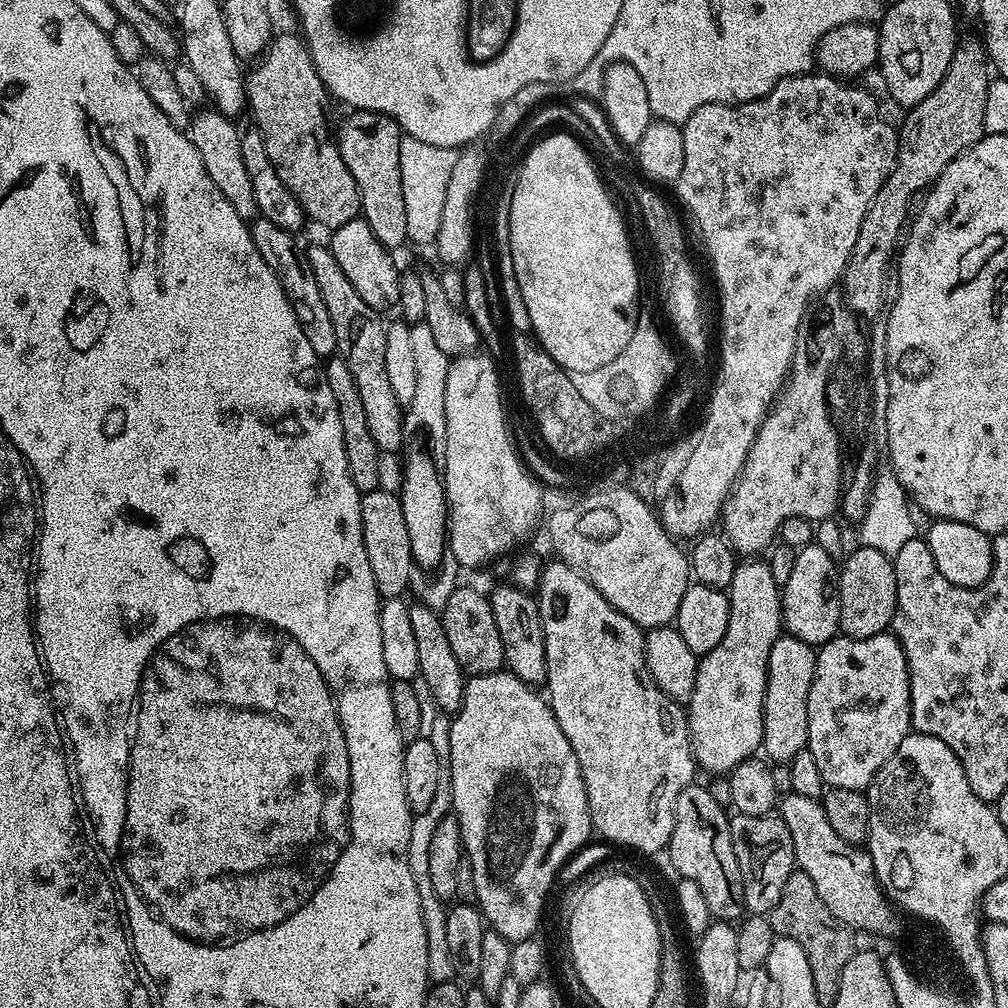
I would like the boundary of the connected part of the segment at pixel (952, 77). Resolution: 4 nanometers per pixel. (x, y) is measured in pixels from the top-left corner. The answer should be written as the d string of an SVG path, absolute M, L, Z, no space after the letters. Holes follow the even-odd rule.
M961 39L956 52L946 66L942 82L922 102L907 109L903 120L898 124L898 150L896 164L891 174L882 182L866 218L862 218L862 230L858 230L858 242L844 267L842 288L844 300L849 312L857 317L872 320L885 307L884 287L890 284L890 269L894 257L902 244L906 225L910 220L908 207L916 195L932 187L936 179L970 146L974 146L984 135L986 118L986 90L990 79L990 61L985 45L976 40ZM921 191L921 192L920 192ZM920 192L920 193L919 193ZM884 304L884 305L883 305Z

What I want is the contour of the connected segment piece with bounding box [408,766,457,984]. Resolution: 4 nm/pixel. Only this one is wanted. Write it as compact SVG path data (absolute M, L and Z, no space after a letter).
M447 766L438 778L438 794L434 794L434 802L425 812L413 815L410 826L410 842L408 843L408 861L410 874L414 874L414 882L418 886L418 894L422 902L422 914L426 926L426 950L428 951L428 978L432 984L447 984L457 979L454 962L450 962L450 949L446 943L446 914L448 908L445 901L434 894L434 886L430 886L430 842L434 839L434 830L438 830L438 822L452 812L452 779Z

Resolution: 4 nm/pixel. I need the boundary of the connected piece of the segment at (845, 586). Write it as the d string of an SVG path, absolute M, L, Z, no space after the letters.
M863 546L849 551L838 568L840 581L840 632L855 640L865 640L879 632L891 629L896 613L896 571L892 557L882 550Z

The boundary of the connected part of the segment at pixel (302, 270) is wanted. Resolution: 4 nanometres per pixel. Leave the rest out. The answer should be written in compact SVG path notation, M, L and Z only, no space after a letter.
M263 218L251 221L252 241L258 246L258 254L262 254L262 262L274 270L290 306L294 310L294 318L298 318L298 326L302 326L302 334L310 341L314 354L321 358L332 358L337 355L334 321L330 318L330 310L326 310L326 302L322 302L322 290L318 290L318 282L314 282L314 274L308 265L308 257L296 245L297 237L291 232L282 230L275 222Z

